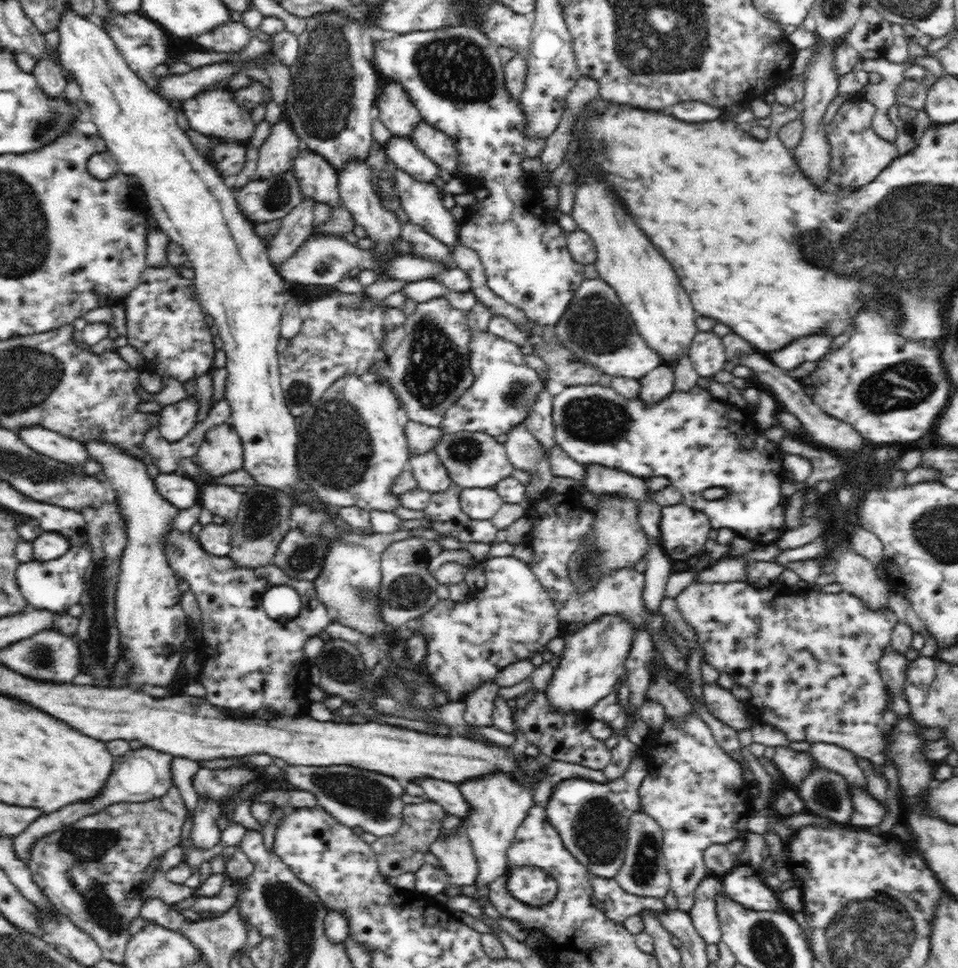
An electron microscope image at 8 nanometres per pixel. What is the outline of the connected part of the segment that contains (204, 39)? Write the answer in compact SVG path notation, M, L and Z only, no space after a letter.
M229 21L215 31L196 37L196 42L204 46L203 50L217 53L242 51L253 37L241 22Z

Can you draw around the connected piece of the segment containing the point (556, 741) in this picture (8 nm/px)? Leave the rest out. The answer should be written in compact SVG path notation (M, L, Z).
M537 692L525 708L516 707L512 712L514 730L520 730L528 744L534 744L546 756L556 761L602 771L611 762L611 750L604 745L604 741L596 740L596 737L591 735L590 726L593 720L590 711L559 712L552 706L544 692Z

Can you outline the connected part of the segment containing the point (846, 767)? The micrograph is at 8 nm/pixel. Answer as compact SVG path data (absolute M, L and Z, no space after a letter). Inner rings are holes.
M810 743L808 752L823 768L841 774L849 784L866 787L864 772L856 764L856 756L852 751L838 745L826 743Z

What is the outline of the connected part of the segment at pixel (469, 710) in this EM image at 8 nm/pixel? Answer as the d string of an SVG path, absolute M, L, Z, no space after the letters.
M492 680L467 695L467 699L463 701L466 705L463 717L468 724L475 727L493 725L494 700L500 689L501 687Z

